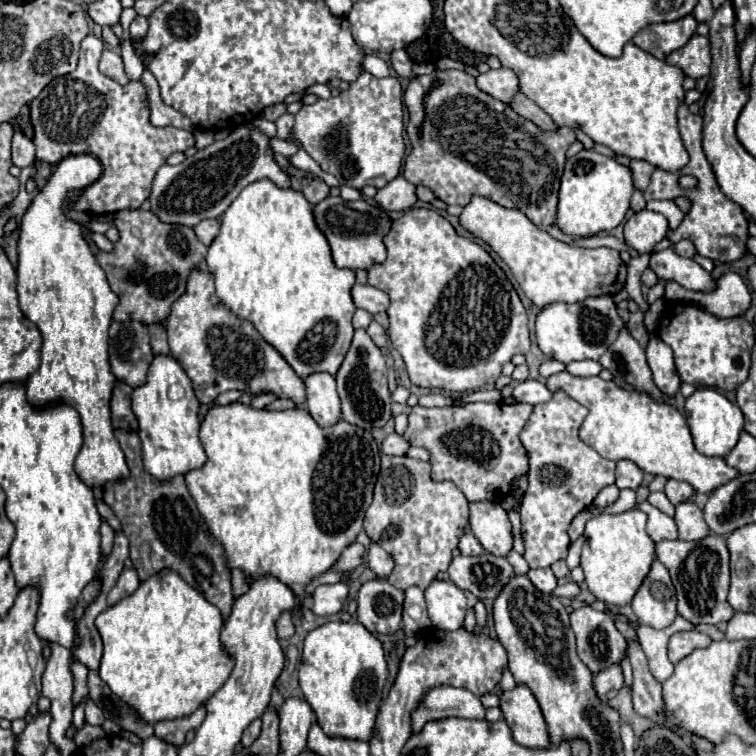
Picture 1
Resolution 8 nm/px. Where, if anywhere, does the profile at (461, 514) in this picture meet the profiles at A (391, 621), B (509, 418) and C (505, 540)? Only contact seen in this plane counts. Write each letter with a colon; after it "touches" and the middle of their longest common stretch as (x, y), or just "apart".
A: touches (394, 585)
B: touches (448, 482)
C: touches (468, 516)

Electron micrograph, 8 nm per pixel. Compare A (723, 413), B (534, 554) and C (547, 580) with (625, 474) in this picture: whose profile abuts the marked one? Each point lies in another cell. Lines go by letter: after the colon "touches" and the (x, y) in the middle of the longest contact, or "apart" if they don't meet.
A: apart
B: touches (614, 473)
C: apart

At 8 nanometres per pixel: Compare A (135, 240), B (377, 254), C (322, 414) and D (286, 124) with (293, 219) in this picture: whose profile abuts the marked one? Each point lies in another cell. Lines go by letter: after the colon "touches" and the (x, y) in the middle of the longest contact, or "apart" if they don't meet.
A: touches (206, 255)
B: touches (328, 243)
C: touches (319, 372)
D: apart

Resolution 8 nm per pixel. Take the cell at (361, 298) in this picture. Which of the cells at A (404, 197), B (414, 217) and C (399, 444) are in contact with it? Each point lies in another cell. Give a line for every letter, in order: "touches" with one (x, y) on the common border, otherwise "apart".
A: apart
B: touches (381, 291)
C: apart

